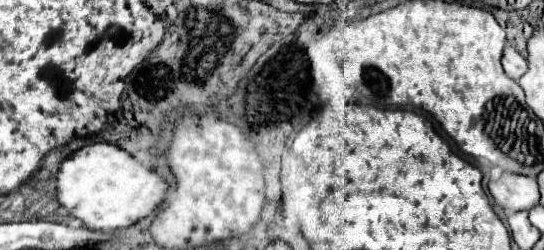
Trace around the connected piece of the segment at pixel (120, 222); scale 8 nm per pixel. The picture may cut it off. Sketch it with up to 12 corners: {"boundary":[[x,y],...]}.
{"boundary":[[118,145],[74,151],[58,201],[92,231],[136,225],[168,181]]}

